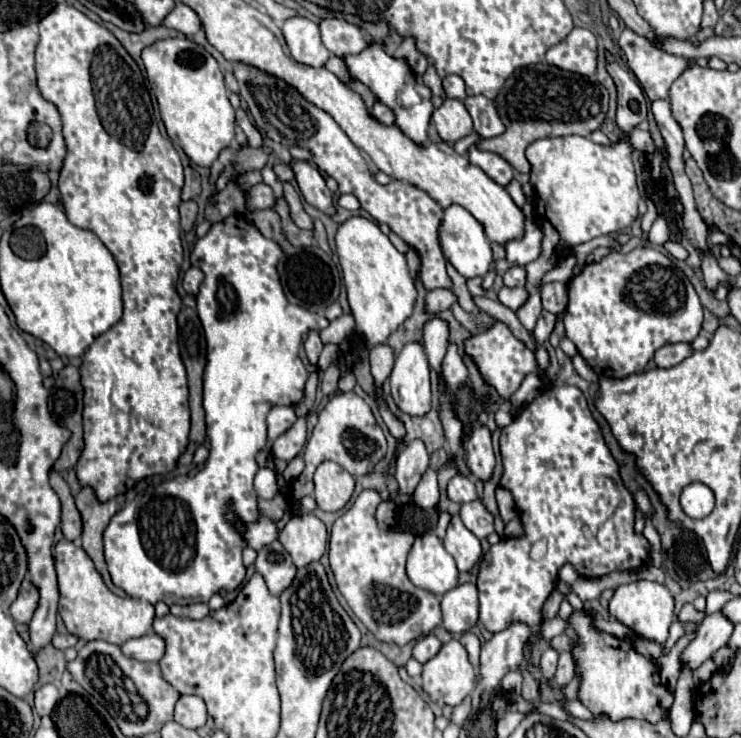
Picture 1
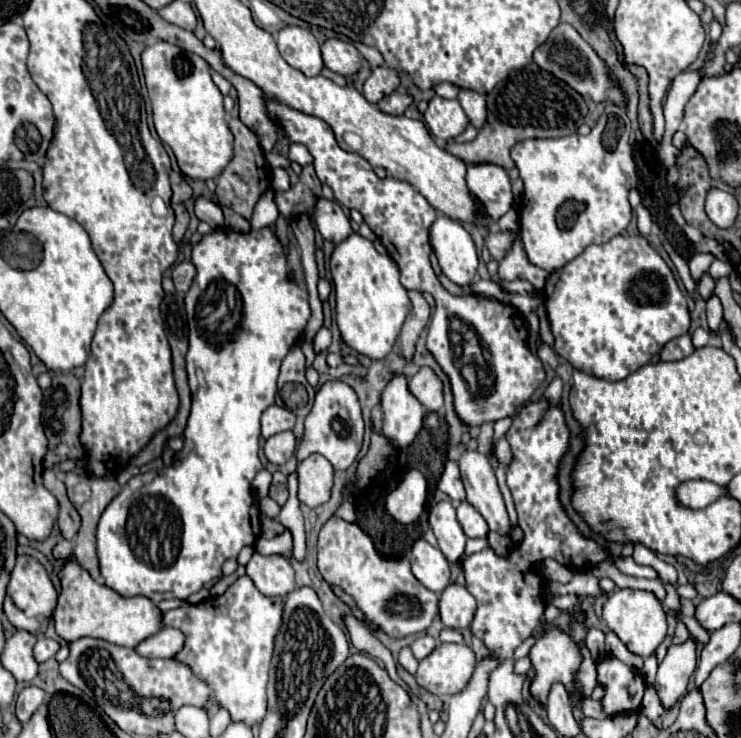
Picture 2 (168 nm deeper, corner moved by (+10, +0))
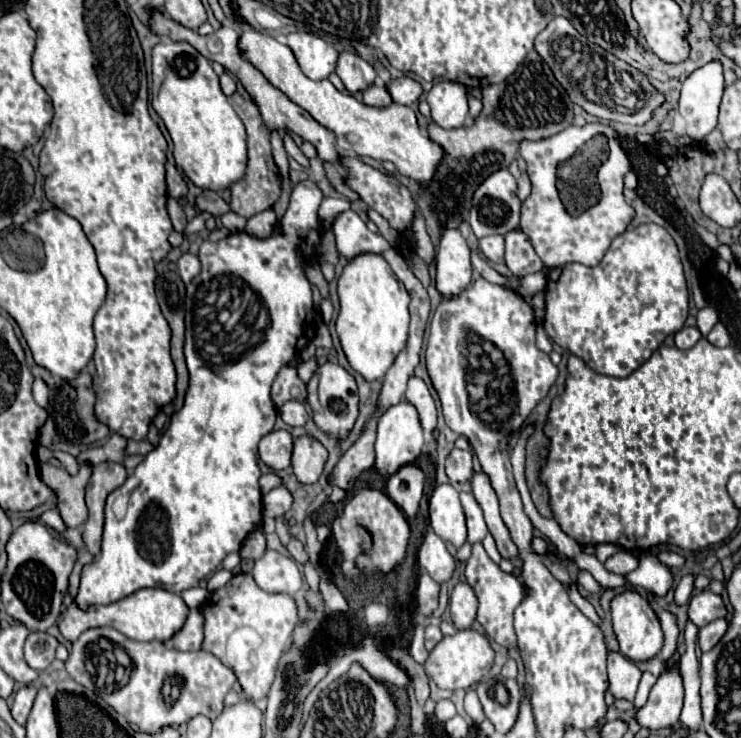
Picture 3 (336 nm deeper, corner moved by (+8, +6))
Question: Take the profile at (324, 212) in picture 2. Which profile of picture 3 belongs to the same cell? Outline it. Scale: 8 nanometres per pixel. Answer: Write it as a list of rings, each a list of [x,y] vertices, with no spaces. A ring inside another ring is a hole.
[[[351,209],[333,219],[333,235],[337,251],[347,259],[353,259],[359,253],[383,253],[391,249],[389,241],[381,233],[369,231],[365,221]]]

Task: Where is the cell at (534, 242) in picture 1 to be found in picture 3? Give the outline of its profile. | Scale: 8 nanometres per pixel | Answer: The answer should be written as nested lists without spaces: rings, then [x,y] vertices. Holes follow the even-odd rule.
[[[501,235],[483,237],[483,239],[479,241],[479,247],[481,247],[483,255],[485,255],[489,261],[493,261],[493,263],[497,263],[497,261],[503,259],[503,237],[501,237]]]

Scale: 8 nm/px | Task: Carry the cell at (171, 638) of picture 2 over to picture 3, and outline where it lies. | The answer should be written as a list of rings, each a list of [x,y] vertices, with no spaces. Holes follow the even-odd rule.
[[[191,609],[187,615],[187,621],[183,623],[183,629],[171,637],[171,641],[163,641],[167,649],[179,649],[179,651],[199,651],[203,641],[203,615],[199,609]]]

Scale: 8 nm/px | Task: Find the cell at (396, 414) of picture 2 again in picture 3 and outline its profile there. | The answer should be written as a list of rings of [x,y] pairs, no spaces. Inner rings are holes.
[[[401,401],[399,405],[391,405],[391,409],[383,411],[377,423],[377,441],[375,441],[375,467],[387,477],[393,475],[399,467],[413,463],[423,451],[423,429],[419,425],[419,413],[415,405],[409,401]]]

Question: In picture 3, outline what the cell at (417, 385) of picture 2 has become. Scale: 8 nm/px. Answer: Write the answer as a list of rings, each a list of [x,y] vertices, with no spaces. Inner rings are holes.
[[[413,375],[409,379],[405,399],[417,407],[423,429],[433,431],[437,427],[437,405],[435,405],[435,399],[431,397],[431,393],[429,393],[429,389],[421,377]]]

